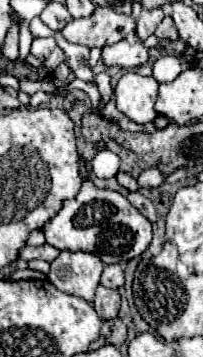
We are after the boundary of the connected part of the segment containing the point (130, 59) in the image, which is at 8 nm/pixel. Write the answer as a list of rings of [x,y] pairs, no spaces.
[[[121,40],[113,46],[103,48],[103,62],[107,66],[121,66],[121,68],[137,68],[147,64],[149,50],[141,42]]]

